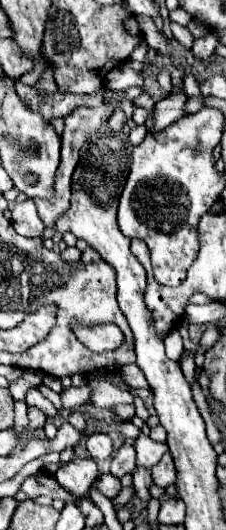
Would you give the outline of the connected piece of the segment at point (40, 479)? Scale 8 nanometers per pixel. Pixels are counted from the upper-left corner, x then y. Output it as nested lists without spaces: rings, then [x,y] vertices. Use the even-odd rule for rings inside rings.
[[[40,470],[38,474],[28,476],[28,478],[24,480],[24,484],[22,484],[20,490],[24,490],[28,498],[50,496],[50,498],[58,498],[58,500],[62,500],[62,502],[78,502],[66,488],[62,488],[62,486],[58,484],[58,480],[56,480],[52,474],[44,472],[44,470]]]

